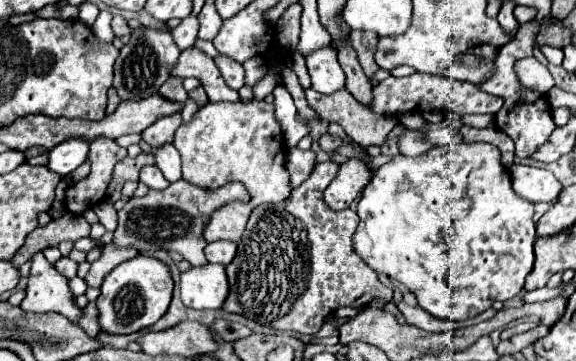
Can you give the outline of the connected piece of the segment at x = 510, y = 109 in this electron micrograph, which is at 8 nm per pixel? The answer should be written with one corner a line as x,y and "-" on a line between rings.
532,21
520,25
518,35
498,51
492,75
484,83
478,85
482,91
486,91
490,95
496,95
496,91
498,91
498,95
506,97
504,107
496,115
496,125
500,131
504,131
516,143
516,157
530,157
534,151
538,151
548,141
548,135
556,129
556,125
552,121
552,109
550,109
546,97
536,91
524,91
514,75
514,61
520,57
532,55
534,37
538,35
538,27
540,25
532,23

